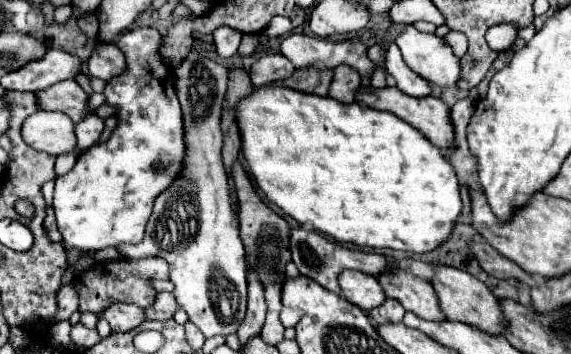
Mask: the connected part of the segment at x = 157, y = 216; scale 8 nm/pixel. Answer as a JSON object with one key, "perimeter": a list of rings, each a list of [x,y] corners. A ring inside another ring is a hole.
{"perimeter":[[[195,50],[189,52],[185,62],[173,72],[177,98],[183,108],[185,126],[185,170],[181,170],[177,182],[163,190],[153,204],[151,218],[145,228],[145,236],[139,244],[115,246],[125,258],[161,256],[169,264],[169,278],[175,284],[175,298],[179,308],[189,314],[189,320],[203,332],[205,338],[215,334],[229,336],[237,332],[245,318],[247,306],[247,278],[245,278],[245,250],[239,236],[237,200],[231,196],[231,186],[221,160],[223,132],[221,110],[227,90],[229,70],[203,58]],[[207,70],[215,80],[215,100],[203,118],[193,116],[189,88],[191,74]]]}

